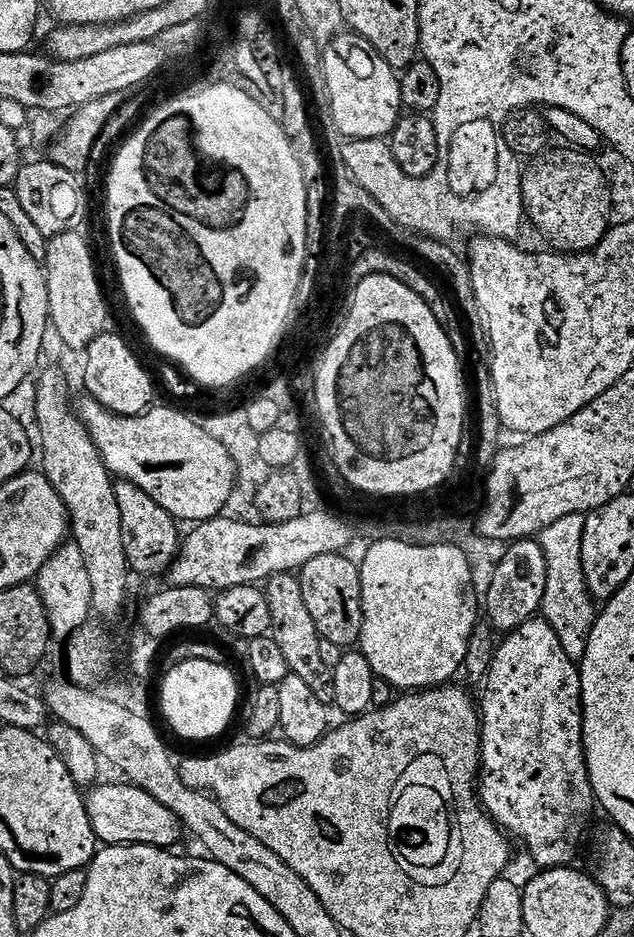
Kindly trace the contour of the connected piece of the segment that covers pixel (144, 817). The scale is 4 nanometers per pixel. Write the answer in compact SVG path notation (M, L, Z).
M100 784L86 796L92 829L101 845L152 844L165 850L175 849L182 823L178 816L155 800L146 790L122 784Z

